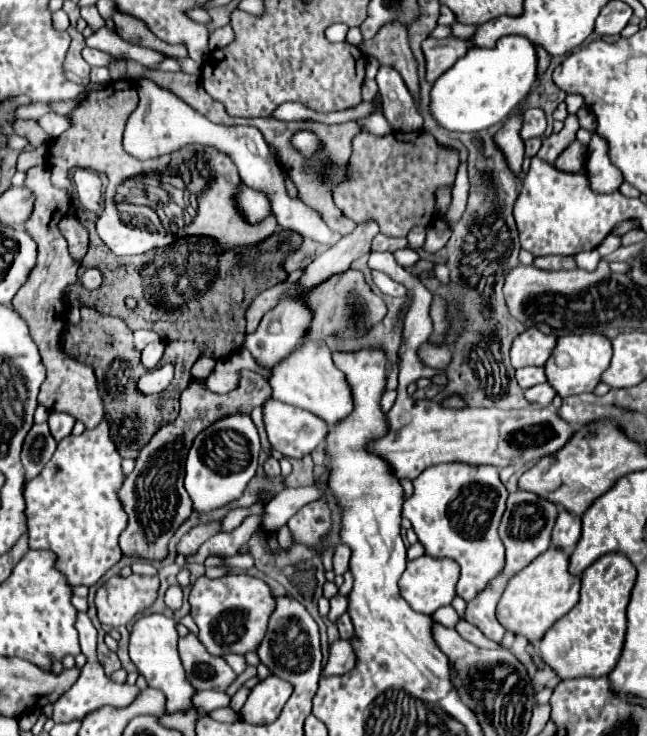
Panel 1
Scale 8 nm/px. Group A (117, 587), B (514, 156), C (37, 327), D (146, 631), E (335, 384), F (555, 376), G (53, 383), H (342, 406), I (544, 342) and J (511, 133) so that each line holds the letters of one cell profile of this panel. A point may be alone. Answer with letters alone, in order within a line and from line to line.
A
B J
C G
D
E H
F
I

